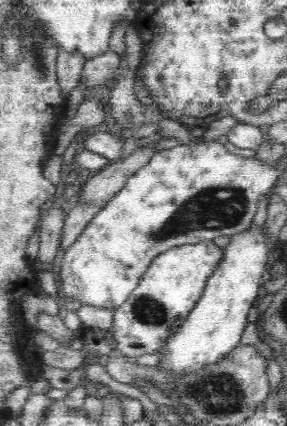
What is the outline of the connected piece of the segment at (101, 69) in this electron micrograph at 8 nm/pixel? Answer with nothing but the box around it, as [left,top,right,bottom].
[80,49,121,91]

